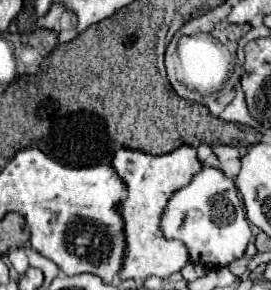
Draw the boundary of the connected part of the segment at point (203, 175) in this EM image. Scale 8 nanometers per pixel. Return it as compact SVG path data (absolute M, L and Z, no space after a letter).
M203 166L187 186L171 196L161 218L161 234L167 240L183 242L189 260L195 264L201 262L207 268L221 268L239 260L251 240L251 228L233 180L221 170L207 166Z

